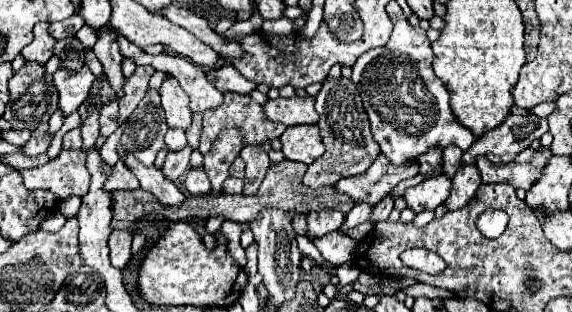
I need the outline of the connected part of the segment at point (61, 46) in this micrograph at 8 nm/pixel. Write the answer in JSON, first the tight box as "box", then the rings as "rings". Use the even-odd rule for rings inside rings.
{"box":[53,37,87,71],"rings":[[[65,37],[65,39],[57,41],[53,53],[61,59],[59,67],[63,67],[63,69],[79,71],[81,67],[85,67],[87,47],[77,37]]]}

